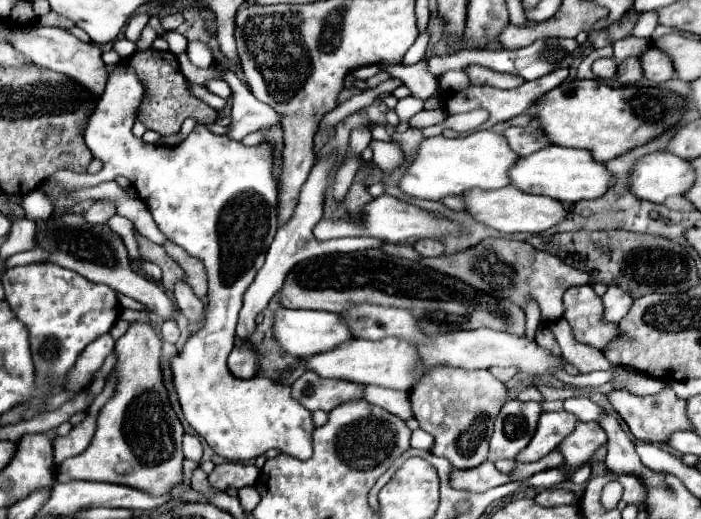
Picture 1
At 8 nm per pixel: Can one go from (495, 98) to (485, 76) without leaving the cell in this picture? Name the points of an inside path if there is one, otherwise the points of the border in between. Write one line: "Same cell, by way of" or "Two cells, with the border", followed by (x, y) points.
Two cells, with the border (471, 84), (480, 85), (481, 87), (482, 85), (488, 85), (489, 87), (505, 90), (516, 89), (520, 85)

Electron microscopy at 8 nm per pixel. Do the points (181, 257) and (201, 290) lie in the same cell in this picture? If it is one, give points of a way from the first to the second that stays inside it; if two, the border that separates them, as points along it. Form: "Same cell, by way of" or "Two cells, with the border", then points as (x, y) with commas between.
Same cell, by way of (194, 274)

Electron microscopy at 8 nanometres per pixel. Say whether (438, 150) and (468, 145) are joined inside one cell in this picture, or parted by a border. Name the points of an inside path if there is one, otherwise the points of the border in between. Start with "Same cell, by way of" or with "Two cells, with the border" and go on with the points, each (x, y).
Same cell, by way of (453, 150)

